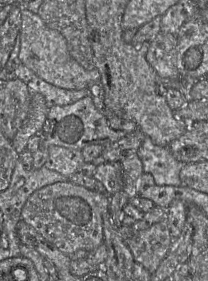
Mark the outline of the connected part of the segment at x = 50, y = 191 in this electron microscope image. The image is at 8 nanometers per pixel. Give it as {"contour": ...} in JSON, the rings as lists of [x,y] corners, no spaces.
{"contour":[[[61,181],[33,192],[24,204],[21,219],[66,255],[78,250],[88,252],[104,243],[103,218],[109,213],[110,196]]]}

